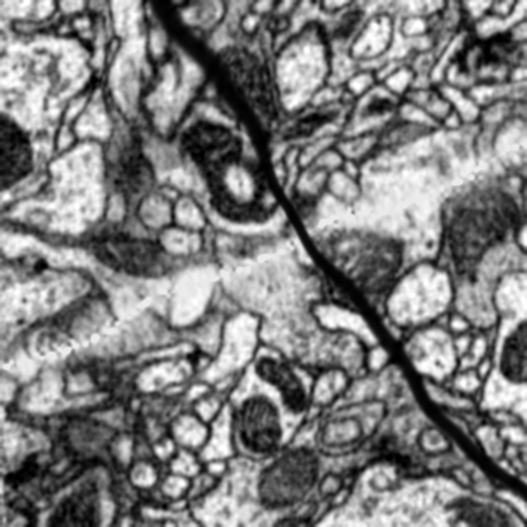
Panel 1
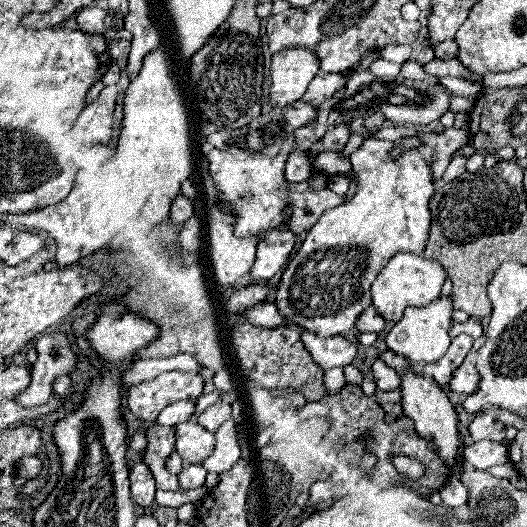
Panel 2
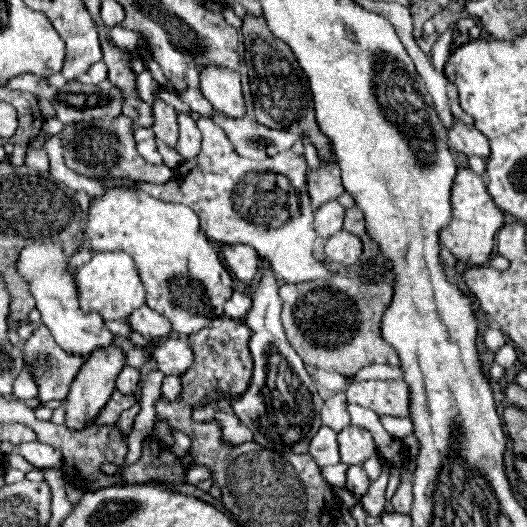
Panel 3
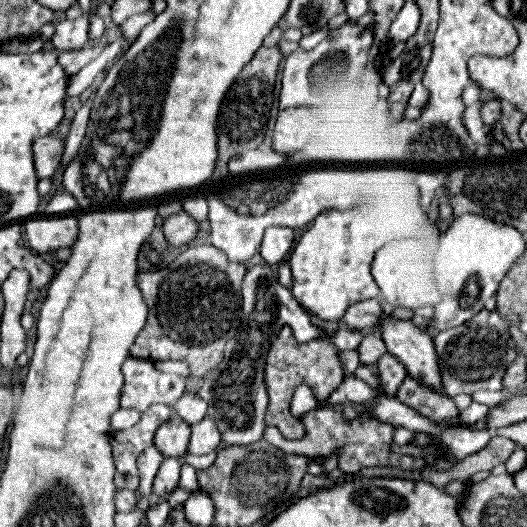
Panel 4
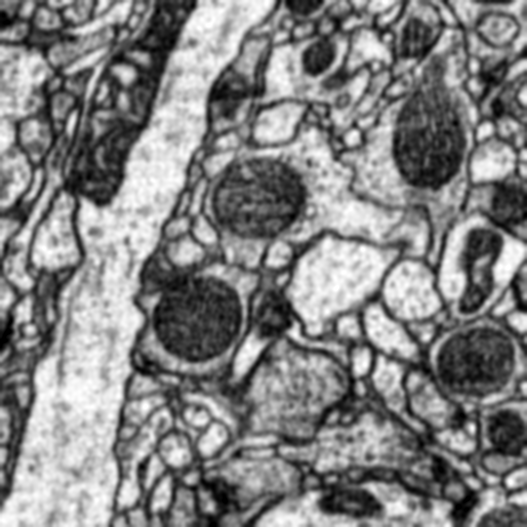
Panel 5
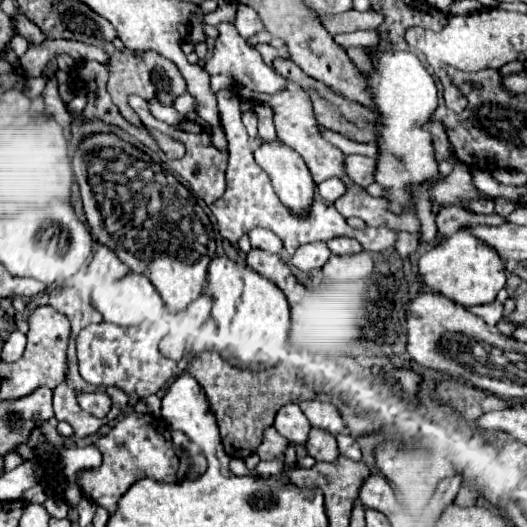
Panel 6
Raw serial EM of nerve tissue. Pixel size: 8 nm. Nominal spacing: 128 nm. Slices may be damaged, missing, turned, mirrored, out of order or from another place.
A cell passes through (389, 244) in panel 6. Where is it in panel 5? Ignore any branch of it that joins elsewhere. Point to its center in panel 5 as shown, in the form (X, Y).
(296, 192)

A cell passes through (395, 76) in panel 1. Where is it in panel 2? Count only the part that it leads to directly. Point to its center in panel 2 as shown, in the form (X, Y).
(382, 69)

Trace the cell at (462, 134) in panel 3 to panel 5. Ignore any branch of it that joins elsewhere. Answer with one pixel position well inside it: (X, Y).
(37, 138)

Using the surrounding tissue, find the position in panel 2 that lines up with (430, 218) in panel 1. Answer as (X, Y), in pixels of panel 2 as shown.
(422, 210)

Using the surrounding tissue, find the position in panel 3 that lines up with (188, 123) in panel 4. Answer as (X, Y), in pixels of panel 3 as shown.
(343, 102)

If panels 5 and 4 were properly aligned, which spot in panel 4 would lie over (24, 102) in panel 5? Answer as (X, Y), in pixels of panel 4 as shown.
(27, 116)

